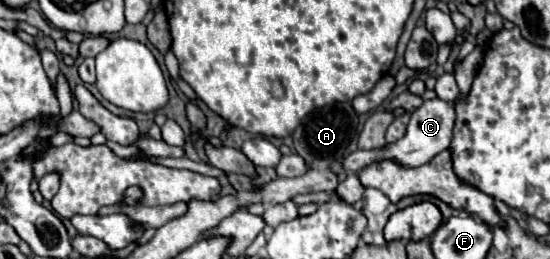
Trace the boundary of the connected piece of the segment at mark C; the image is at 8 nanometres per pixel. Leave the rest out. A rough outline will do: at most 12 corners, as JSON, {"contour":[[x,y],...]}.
{"contour":[[424,100],[408,130],[380,150],[356,150],[346,172],[380,160],[422,166],[450,146],[454,106]]}

